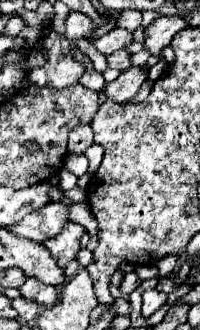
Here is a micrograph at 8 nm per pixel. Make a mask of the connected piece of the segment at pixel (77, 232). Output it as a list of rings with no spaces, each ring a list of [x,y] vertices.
[[[67,223],[59,235],[51,237],[51,239],[45,239],[43,245],[51,251],[51,255],[55,257],[57,265],[59,267],[67,267],[69,261],[75,259],[77,251],[79,251],[79,239],[81,235],[85,233],[85,229],[77,223]]]

